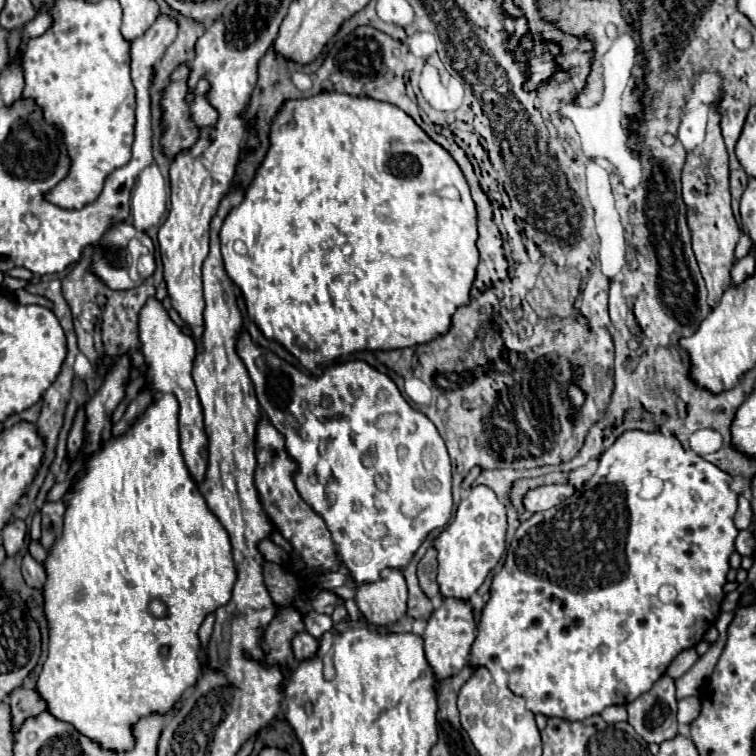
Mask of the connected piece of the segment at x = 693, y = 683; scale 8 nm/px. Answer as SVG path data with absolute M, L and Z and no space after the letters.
M739 604L735 606L735 610L731 612L722 612L716 622L716 628L719 630L719 640L715 644L711 644L711 648L707 650L707 654L703 654L689 672L685 672L681 678L677 678L677 700L687 698L687 696L699 696L705 688L705 684L709 682L709 676L725 648L727 640L727 626L731 624L735 612L737 612Z

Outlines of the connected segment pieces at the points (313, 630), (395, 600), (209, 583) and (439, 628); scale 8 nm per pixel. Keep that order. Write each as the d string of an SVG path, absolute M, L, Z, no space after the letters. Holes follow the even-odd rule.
M309 612L303 622L305 622L305 630L315 638L321 638L327 630L333 630L333 620L329 616L325 616L325 614Z
M385 568L381 580L373 584L355 584L355 602L361 614L375 626L389 626L407 610L407 586L399 568Z
M163 394L161 398L153 400L147 410L137 418L137 422L121 436L111 436L101 444L97 452L91 452L85 462L81 472L85 472L81 478L77 478L71 488L63 494L61 502L65 504L65 514L63 514L63 532L61 536L53 542L53 546L47 552L47 558L43 562L45 568L45 584L43 584L43 612L47 618L49 626L49 656L43 664L43 670L37 680L37 692L47 704L47 712L51 716L57 716L57 720L73 724L73 728L81 736L89 736L89 740L97 742L101 748L111 750L111 752L129 752L135 744L133 736L133 724L137 720L151 716L151 714L167 714L175 708L175 704L181 700L187 688L195 686L199 674L201 674L201 642L199 642L199 628L205 620L207 614L215 612L217 608L225 606L229 602L237 570L233 564L233 552L229 544L229 536L225 528L221 528L221 522L209 512L205 498L201 496L195 480L191 478L181 448L179 448L179 426L177 426L177 416L179 416L179 402L173 394ZM77 582L83 588L83 600L77 602ZM153 600L161 600L167 606L167 614L163 618L157 618L151 614L149 604ZM161 648L167 648L167 656L161 654Z
M443 598L441 606L429 618L425 634L423 634L425 658L431 664L437 680L457 674L467 664L467 656L469 656L471 644L475 642L475 630L477 630L477 624L475 624L471 602L469 600Z

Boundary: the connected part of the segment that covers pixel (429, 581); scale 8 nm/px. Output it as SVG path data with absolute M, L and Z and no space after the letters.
M429 546L425 556L421 558L421 562L417 564L417 578L419 578L421 590L425 592L425 596L429 596L429 600L433 600L441 594L437 588L437 552L435 552L435 548Z

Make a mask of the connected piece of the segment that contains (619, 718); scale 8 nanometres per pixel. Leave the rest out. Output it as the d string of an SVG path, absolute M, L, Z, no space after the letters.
M609 706L601 712L601 718L609 724L623 722L623 720L627 720L627 710L625 710L625 706Z

